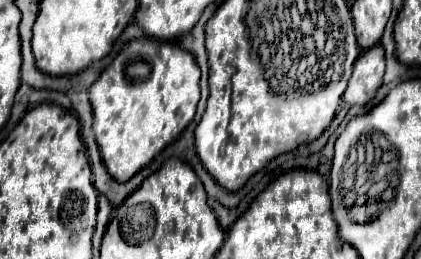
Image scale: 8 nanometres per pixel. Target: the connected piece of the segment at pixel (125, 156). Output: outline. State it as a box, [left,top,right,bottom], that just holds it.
[90,37,200,181]

